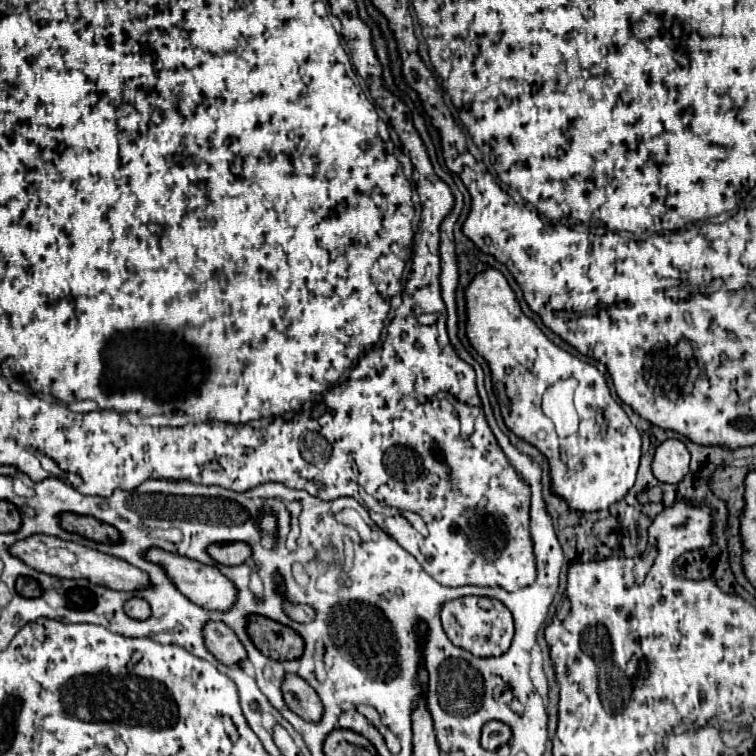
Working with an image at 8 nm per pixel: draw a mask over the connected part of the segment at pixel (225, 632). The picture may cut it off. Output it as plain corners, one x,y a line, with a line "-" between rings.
209,621
205,625
205,645
207,649
223,663
223,665
237,665
247,657
243,643
237,635
221,621

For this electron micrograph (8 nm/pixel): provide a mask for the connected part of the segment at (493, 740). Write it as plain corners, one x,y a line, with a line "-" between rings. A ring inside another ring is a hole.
489,721
483,727
481,735
481,745
489,751
495,751
497,747
505,745
511,739
511,727
503,721

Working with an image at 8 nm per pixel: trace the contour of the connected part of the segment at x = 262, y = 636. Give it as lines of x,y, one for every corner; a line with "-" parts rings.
253,615
249,617
249,625
247,625
247,633
251,637
251,641
255,643
255,647
275,659
275,661
291,661
291,659
299,659
303,655
303,639
299,633
295,633
291,627
281,625
273,619
267,617
259,617

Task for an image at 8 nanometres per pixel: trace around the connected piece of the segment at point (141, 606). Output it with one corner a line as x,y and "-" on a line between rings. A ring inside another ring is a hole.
133,597
133,599
129,599
129,601
125,603
125,613
127,613
129,617
133,617
133,619
143,621
143,619
147,619
147,617
151,615
151,607
149,607
149,603
147,603
145,599

